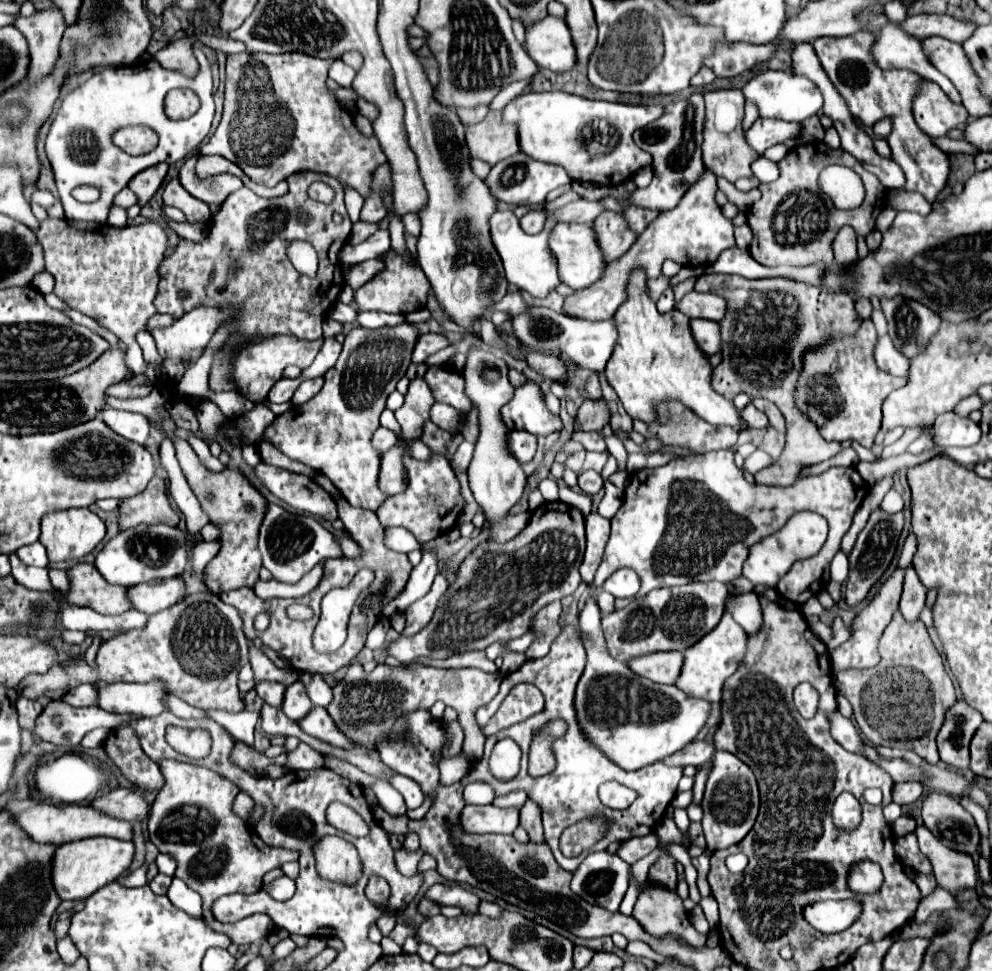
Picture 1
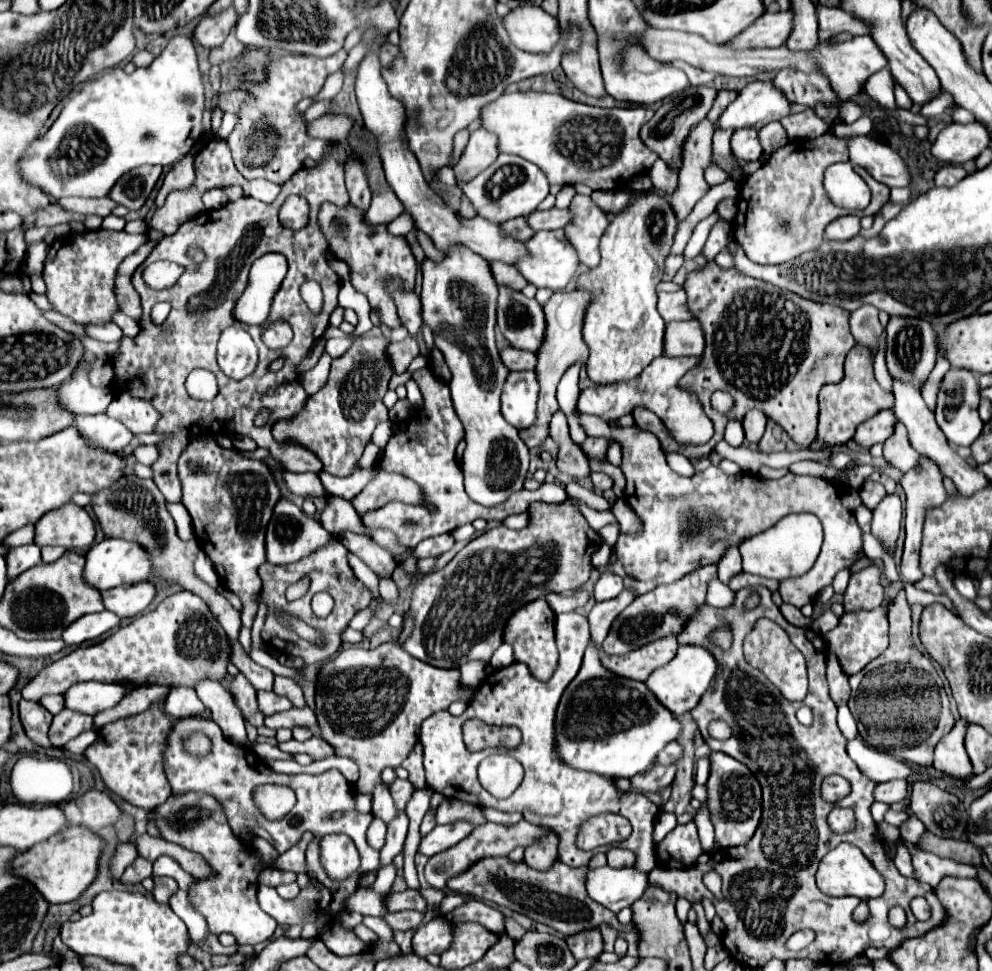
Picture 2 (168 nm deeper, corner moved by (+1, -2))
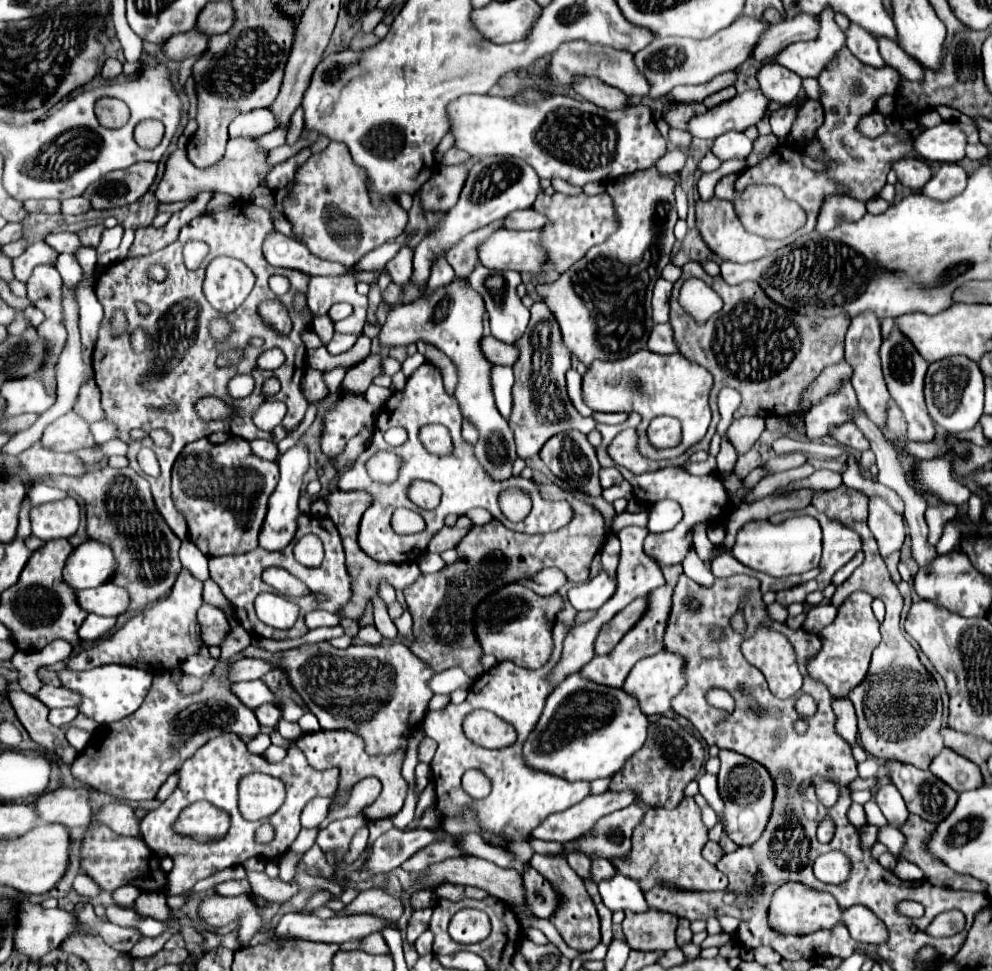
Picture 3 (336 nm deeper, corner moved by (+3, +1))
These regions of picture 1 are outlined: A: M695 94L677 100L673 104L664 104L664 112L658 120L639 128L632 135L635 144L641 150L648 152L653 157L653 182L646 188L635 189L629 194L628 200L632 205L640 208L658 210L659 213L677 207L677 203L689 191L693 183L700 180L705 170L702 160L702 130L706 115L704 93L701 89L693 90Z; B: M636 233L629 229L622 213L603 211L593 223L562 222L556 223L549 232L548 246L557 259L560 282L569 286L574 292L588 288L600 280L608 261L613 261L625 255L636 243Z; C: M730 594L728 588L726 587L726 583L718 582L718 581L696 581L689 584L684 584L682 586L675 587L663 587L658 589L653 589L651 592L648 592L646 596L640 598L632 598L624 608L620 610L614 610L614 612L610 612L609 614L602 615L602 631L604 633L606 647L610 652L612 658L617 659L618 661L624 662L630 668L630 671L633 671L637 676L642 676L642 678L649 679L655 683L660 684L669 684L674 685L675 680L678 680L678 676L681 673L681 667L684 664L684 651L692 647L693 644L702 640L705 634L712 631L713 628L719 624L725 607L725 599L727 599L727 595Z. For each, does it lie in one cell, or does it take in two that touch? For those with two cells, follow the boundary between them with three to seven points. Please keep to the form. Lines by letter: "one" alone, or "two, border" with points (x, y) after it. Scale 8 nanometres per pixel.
A: one
B: two, border (591, 224), (596, 243), (607, 261)
C: two, border (682, 652), (677, 650), (653, 651), (634, 655), (625, 662)

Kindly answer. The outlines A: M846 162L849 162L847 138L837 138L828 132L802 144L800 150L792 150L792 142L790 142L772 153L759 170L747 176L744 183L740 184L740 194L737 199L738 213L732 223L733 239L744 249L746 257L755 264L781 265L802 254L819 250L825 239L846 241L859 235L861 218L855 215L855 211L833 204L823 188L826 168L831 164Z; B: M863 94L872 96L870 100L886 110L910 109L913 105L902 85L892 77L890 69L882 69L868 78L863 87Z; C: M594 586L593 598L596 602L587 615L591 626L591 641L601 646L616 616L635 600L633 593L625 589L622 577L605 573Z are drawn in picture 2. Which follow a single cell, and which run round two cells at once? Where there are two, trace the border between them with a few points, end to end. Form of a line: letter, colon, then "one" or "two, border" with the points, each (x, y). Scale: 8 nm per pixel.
A: two, border (854, 215), (843, 215), (833, 220), (824, 231), (825, 238)
B: two, border (894, 78), (892, 80), (892, 88), (894, 101), (898, 107)
C: two, border (624, 588), (615, 597), (596, 602)

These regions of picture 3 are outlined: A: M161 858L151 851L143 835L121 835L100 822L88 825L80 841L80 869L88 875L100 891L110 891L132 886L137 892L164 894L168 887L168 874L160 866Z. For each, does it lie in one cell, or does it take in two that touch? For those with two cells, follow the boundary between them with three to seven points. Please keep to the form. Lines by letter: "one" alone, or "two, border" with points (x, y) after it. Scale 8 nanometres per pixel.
A: one

